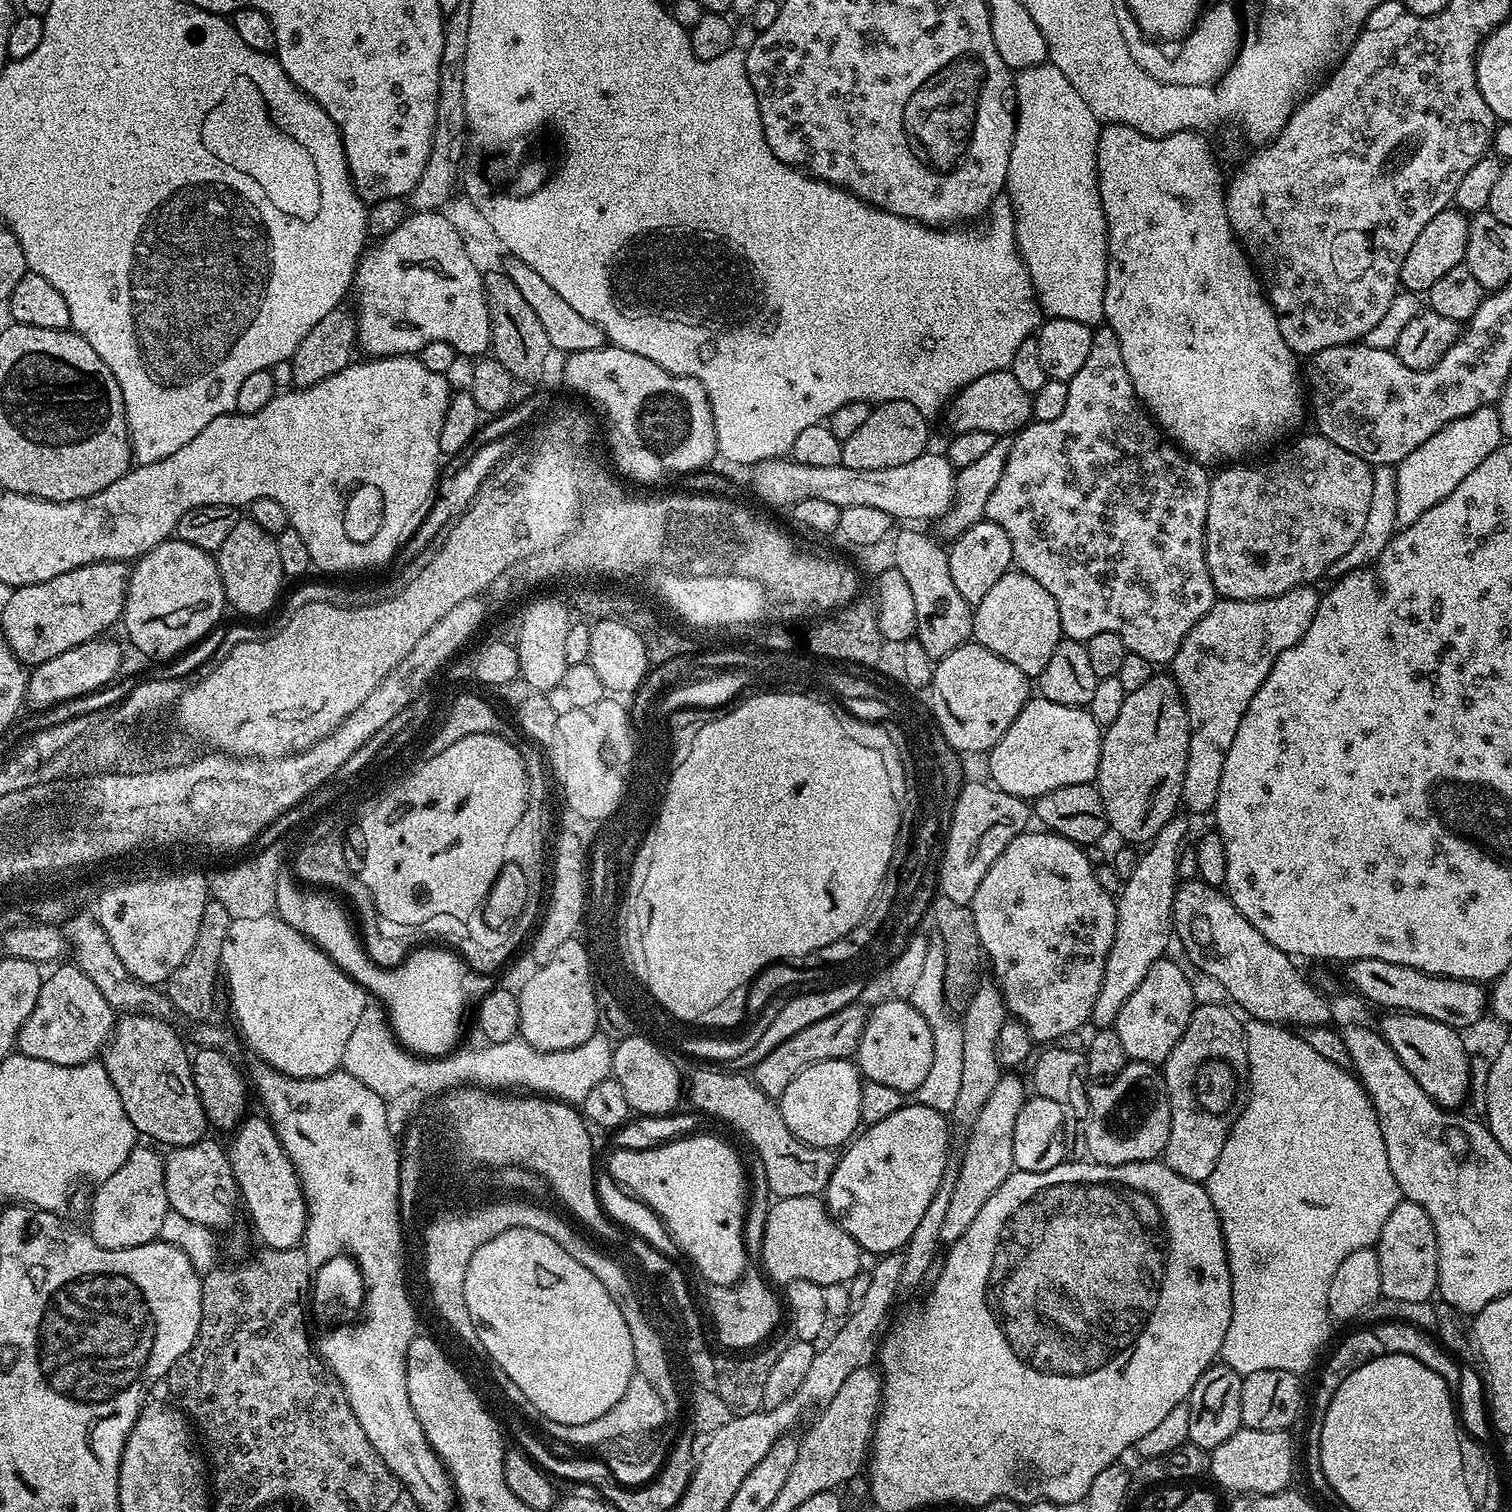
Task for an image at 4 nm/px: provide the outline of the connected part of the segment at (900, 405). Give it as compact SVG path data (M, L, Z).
M905 400L876 404L869 411L866 422L862 422L862 427L855 434L850 434L850 438L842 441L844 445L842 464L845 464L850 470L886 470L886 466L903 466L906 462L914 462L914 458L929 451L928 424L930 424L929 417L922 415L918 406Z

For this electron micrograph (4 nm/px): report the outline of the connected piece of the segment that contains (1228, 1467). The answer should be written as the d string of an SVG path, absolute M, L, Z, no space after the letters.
M1240 1427L1222 1446L1211 1449L1208 1458L1208 1472L1213 1476L1228 1494L1274 1494L1283 1492L1292 1480L1292 1440L1287 1431L1254 1430Z

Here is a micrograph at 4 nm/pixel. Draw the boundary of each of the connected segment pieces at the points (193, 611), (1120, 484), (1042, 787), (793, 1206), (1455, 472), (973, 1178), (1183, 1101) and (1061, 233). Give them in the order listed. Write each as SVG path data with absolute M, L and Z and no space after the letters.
M169 538L131 565L122 625L128 631L129 642L142 655L153 656L159 662L171 661L189 651L192 645L201 643L223 612L226 612L224 587L213 553L198 550L198 546L190 546L190 542Z
M1100 326L1093 331L1090 355L1086 357L1082 370L1078 370L1078 374L1074 374L1074 378L1068 381L1066 407L1062 414L1058 414L1058 418L1050 422L1030 422L1015 435L1002 478L999 479L998 486L995 486L990 500L984 504L985 517L998 522L998 526L1002 526L1010 534L1013 565L1034 578L1034 582L1050 590L1050 598L1058 602L1058 614L1067 639L1086 642L1094 638L1094 634L1118 634L1118 638L1126 642L1129 652L1148 659L1153 666L1168 666L1171 665L1174 654L1178 654L1178 646L1182 646L1186 634L1190 634L1192 627L1208 613L1218 599L1204 553L1206 506L1210 498L1210 476L1204 472L1207 472L1205 465L1181 452L1167 439L1136 397L1130 374L1126 374L1126 362L1122 362L1122 346L1118 346L1118 334L1114 334L1110 327Z
M1043 698L1029 699L1018 718L1014 718L1010 730L1006 730L1006 734L1002 734L999 742L987 753L991 783L1006 794L1035 798L1050 790L1058 790L1058 786L1074 786L1095 781L1100 761L1101 739L1101 725L1094 722L1087 707L1071 708Z
M781 1196L771 1205L758 1259L761 1265L764 1264L763 1271L769 1281L777 1280L780 1286L788 1285L792 1280L814 1282L821 1286L848 1284L860 1272L860 1256L862 1249L858 1242L840 1229L828 1212L827 1203L820 1196Z
M1495 407L1479 408L1469 416L1458 418L1434 438L1426 438L1418 450L1406 454L1406 458L1400 464L1395 465L1396 470L1396 497L1398 498L1397 525L1400 528L1410 526L1430 510L1430 506L1438 506L1442 498L1454 494L1454 489L1462 483L1466 474L1471 474L1485 458L1490 458L1494 450L1505 443L1502 434L1502 422L1499 411Z
M1016 1074L1001 1075L998 1086L986 1098L986 1106L974 1118L972 1127L967 1129L968 1141L964 1144L964 1157L958 1161L960 1173L958 1183L954 1186L954 1194L950 1198L950 1206L946 1210L942 1222L941 1241L951 1246L978 1218L978 1210L986 1206L990 1194L1006 1182L1006 1178L1014 1171L1014 1124L1018 1122L1018 1112L1022 1110L1026 1099L1026 1084L1016 1077Z
M1201 1003L1195 1008L1178 1046L1174 1046L1174 1050L1162 1065L1166 1090L1170 1098L1170 1138L1164 1147L1162 1159L1170 1166L1170 1170L1201 1182L1207 1182L1210 1174L1214 1174L1218 1154L1222 1154L1222 1146L1226 1146L1226 1138L1232 1129L1232 1123L1242 1114L1250 1087L1248 1083L1250 1044L1244 1038L1245 1025L1242 1020L1240 1022L1241 1017L1227 1003L1224 1004Z
M1050 62L1036 64L1032 68L1022 68L1015 73L1014 100L1018 105L1018 111L1016 112L1016 133L1010 150L1006 195L1012 202L1016 219L1016 245L1020 247L1020 256L1023 258L1026 270L1032 279L1032 285L1036 291L1036 303L1040 305L1041 313L1048 318L1070 318L1070 322L1082 322L1093 326L1103 325L1105 323L1106 270L1108 269L1108 223L1100 201L1100 177L1096 170L1096 147L1102 127L1101 121L1096 119L1090 106L1086 106L1086 102L1082 102L1082 94L1078 94L1078 90L1074 90L1070 78L1066 78L1066 74L1062 74L1062 70L1058 70Z

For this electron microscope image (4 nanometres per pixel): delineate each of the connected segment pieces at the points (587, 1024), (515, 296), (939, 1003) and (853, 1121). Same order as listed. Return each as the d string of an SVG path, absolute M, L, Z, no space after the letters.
M565 944L558 946L549 960L543 961L539 972L529 975L524 981L524 989L519 989L520 998L520 1030L519 1035L530 1046L540 1052L554 1050L570 1050L574 1046L582 1046L586 1038L597 1032L596 1007L590 1002L588 992L588 963L583 951L577 945Z
M503 270L485 271L483 277L492 331L491 355L495 356L498 362L502 362L506 370L510 370L513 380L523 382L538 379L548 364L548 352L550 353L550 345L546 338L546 330L542 330L542 322L538 322L534 309L526 302L526 298L522 298L518 286L510 282L510 278Z
M933 931L928 936L925 963L922 965L921 975L917 985L911 990L909 1003L924 1018L931 1028L934 1043L933 1061L925 1081L916 1093L917 1103L930 1107L932 1110L948 1114L951 1113L955 1099L959 1095L959 1084L962 1083L963 1035L962 1022L955 1017L945 1002L946 948L940 932Z
M851 1059L811 1064L808 1068L802 1068L794 1082L786 1086L786 1090L778 1097L778 1103L786 1126L802 1142L815 1148L839 1149L857 1135L862 1124L860 1069Z

